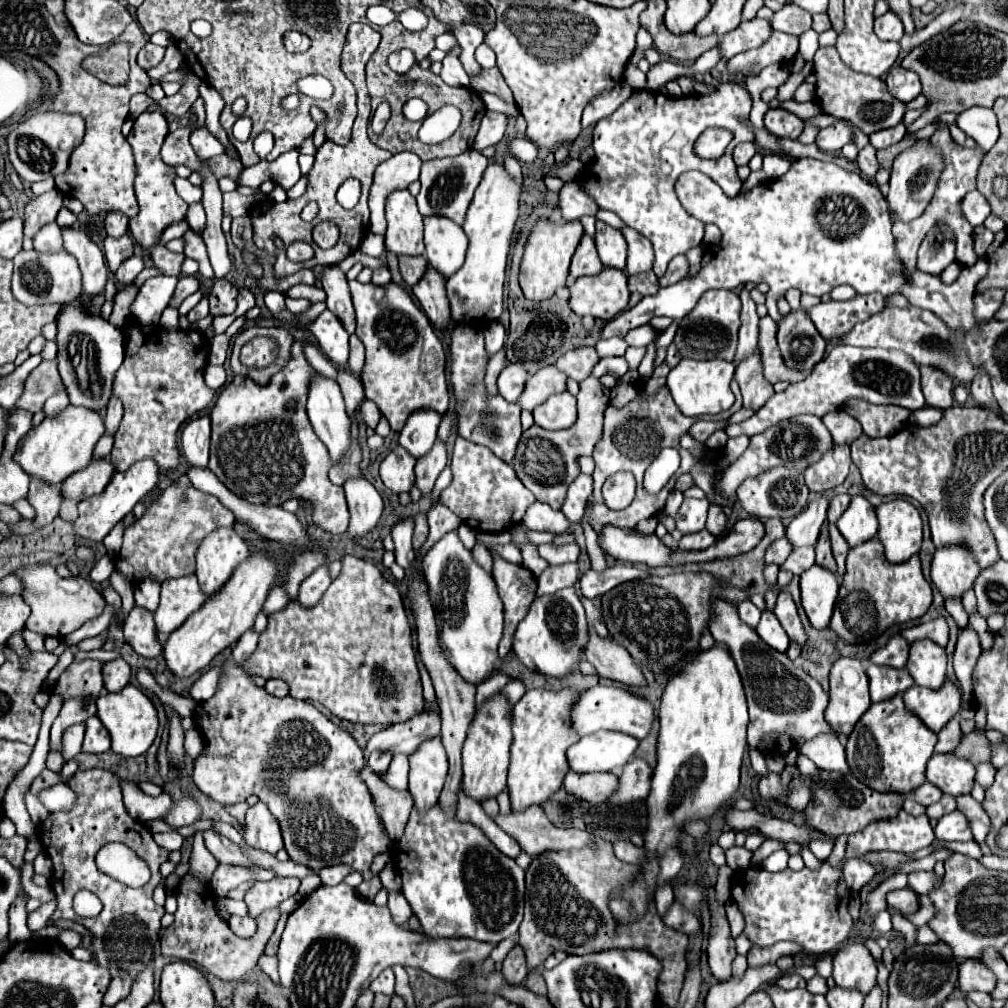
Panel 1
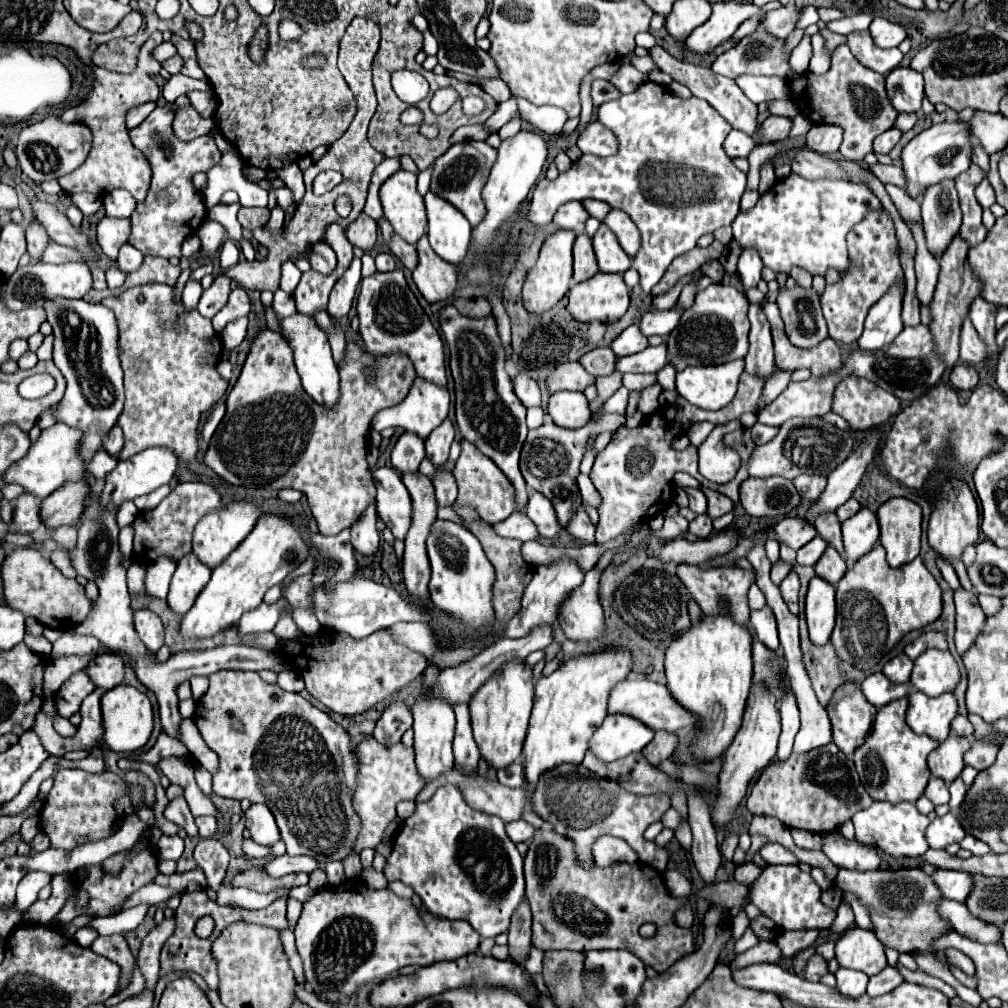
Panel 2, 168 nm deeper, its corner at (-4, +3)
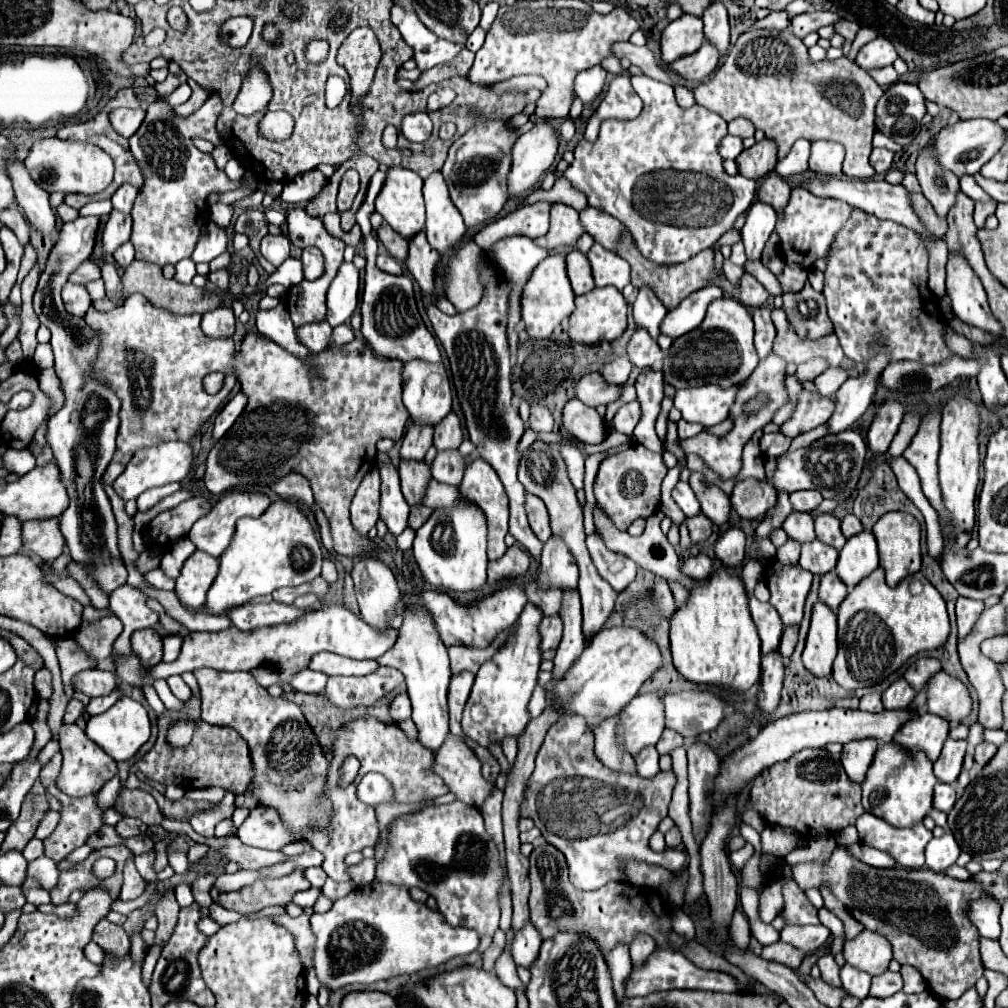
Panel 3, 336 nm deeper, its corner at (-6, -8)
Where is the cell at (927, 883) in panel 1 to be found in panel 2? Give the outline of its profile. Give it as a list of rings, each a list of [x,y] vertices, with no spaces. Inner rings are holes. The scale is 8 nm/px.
[[[938,870],[934,872],[934,882],[942,890],[942,896],[958,902],[966,902],[968,894],[972,892],[974,878],[966,872],[952,872],[952,870]]]

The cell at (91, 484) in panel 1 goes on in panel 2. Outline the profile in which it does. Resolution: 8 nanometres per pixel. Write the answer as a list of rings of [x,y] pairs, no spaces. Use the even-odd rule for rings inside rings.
[[[84,480],[76,484],[66,484],[66,488],[58,488],[50,498],[40,504],[40,520],[46,528],[60,526],[76,526],[80,520],[82,508],[86,502],[86,484]]]

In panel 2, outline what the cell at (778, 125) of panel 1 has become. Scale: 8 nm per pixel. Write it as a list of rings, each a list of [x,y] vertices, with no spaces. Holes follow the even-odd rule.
[[[768,116],[760,128],[756,130],[760,144],[774,144],[780,140],[786,140],[792,128],[792,120],[790,118],[782,118],[782,116]]]

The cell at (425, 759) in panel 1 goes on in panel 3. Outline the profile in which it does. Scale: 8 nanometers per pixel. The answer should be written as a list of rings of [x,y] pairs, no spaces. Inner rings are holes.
[[[412,607],[404,613],[404,625],[400,627],[400,637],[392,649],[384,653],[384,657],[376,659],[378,665],[390,665],[402,671],[408,685],[408,697],[412,701],[412,721],[418,727],[418,741],[436,753],[440,745],[446,741],[448,727],[448,683],[450,683],[450,661],[444,643],[440,641],[432,617],[418,607]]]

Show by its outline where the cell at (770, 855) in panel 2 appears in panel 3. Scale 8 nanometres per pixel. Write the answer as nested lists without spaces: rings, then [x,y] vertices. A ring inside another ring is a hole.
[[[836,847],[826,865],[792,865],[792,879],[804,891],[828,883],[856,921],[892,943],[894,959],[900,965],[912,965],[922,973],[938,999],[958,999],[983,976],[978,929],[964,913],[970,901],[986,895],[978,883],[950,879],[930,869],[874,869],[850,857],[844,847]]]

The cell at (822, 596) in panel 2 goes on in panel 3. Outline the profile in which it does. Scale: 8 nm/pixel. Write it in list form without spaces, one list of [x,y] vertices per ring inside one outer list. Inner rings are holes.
[[[816,603],[812,609],[810,631],[802,661],[818,677],[832,673],[832,661],[836,657],[836,613],[826,603]]]

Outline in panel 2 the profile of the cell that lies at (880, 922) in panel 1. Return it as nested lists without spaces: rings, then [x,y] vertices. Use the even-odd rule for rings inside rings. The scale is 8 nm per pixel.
[[[846,892],[844,894],[846,896],[846,900],[852,904],[852,910],[854,910],[854,914],[856,914],[856,924],[860,926],[860,928],[866,928],[866,930],[872,930],[874,926],[872,926],[872,922],[870,922],[870,912],[858,902],[858,898],[854,896],[854,894],[850,894],[850,892]]]

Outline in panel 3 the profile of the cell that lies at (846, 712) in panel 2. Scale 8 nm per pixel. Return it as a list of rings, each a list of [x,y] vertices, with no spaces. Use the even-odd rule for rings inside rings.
[[[860,739],[856,743],[846,743],[842,749],[842,765],[844,771],[848,773],[848,777],[856,783],[864,781],[866,769],[872,763],[874,751],[876,751],[878,743],[876,739]]]

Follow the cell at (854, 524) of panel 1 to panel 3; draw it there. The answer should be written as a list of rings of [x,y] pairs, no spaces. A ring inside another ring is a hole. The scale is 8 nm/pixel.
[[[864,529],[846,541],[838,557],[836,573],[848,587],[854,587],[876,567],[878,567],[876,537],[872,535],[872,531]]]

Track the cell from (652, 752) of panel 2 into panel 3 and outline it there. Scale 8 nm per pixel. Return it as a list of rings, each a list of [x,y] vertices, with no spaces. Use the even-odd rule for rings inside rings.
[[[666,729],[666,731],[662,733],[662,737],[660,737],[660,741],[656,743],[656,749],[658,749],[660,755],[668,755],[668,753],[672,753],[676,747],[680,747],[680,745],[684,745],[684,737],[678,735],[676,731]]]

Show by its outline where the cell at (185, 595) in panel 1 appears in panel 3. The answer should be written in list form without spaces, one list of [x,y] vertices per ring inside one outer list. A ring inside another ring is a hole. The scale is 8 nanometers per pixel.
[[[194,551],[180,571],[176,579],[176,595],[180,603],[192,611],[198,611],[206,603],[206,591],[210,589],[214,577],[218,573],[218,559]]]

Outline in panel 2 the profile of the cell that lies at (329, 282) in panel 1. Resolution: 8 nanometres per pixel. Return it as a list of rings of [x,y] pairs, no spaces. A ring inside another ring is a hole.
[[[318,242],[310,248],[308,262],[310,262],[312,270],[316,270],[320,274],[330,274],[336,268],[336,254],[326,242]]]

